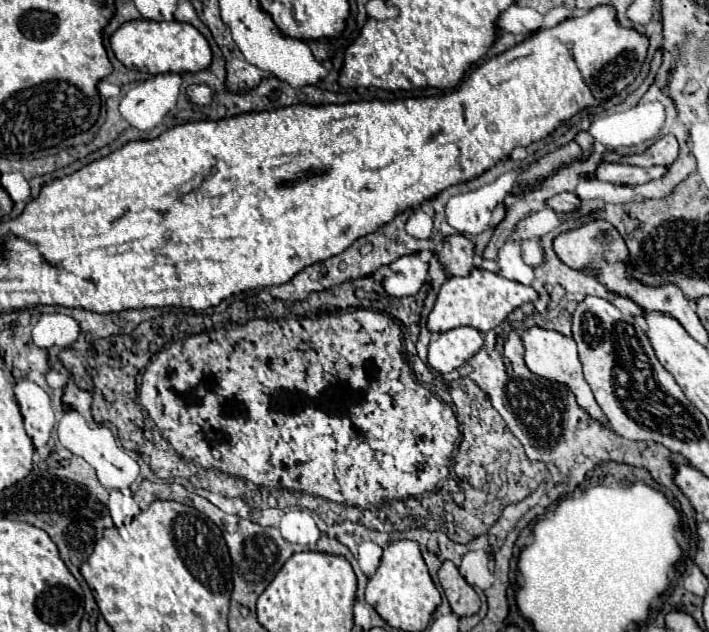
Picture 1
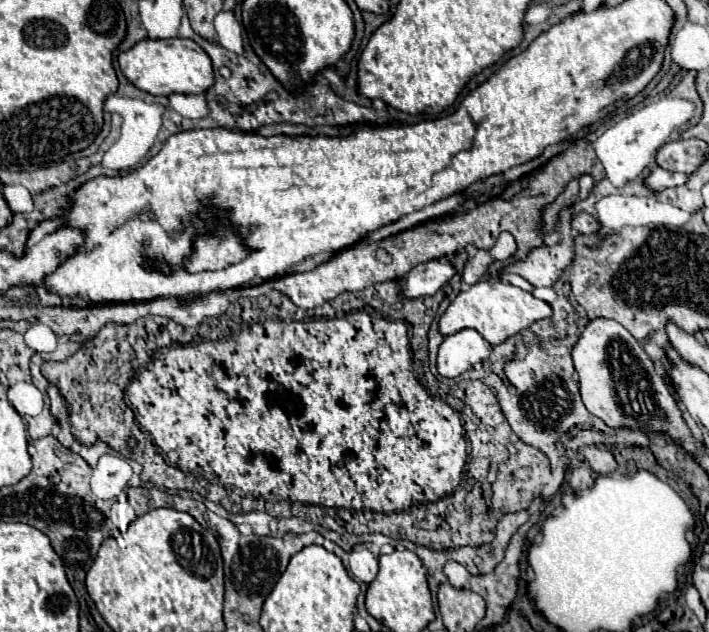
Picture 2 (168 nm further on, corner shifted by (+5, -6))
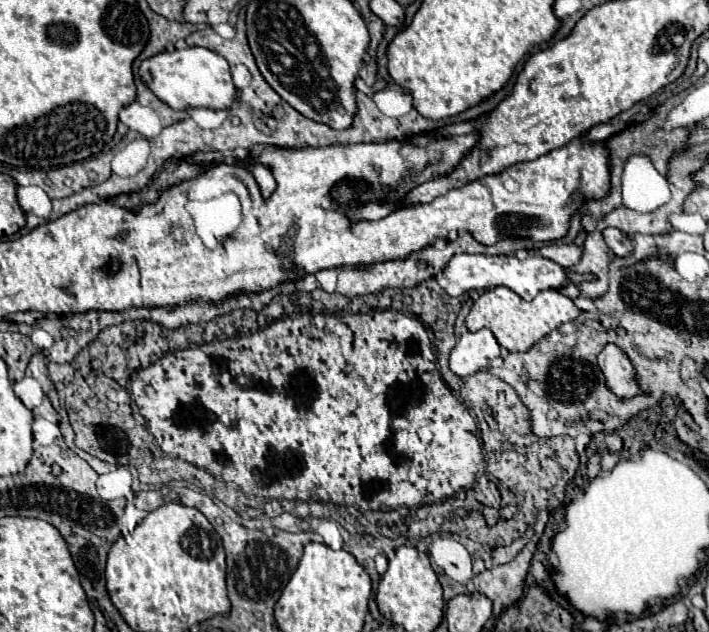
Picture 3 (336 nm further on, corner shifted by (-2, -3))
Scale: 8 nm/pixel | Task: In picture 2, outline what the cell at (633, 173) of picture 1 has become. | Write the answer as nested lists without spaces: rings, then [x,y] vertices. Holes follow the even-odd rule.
[[[654,168],[650,172],[650,176],[646,178],[646,186],[650,186],[652,190],[660,192],[664,188],[674,188],[674,186],[682,186],[688,182],[688,174],[680,174],[680,172],[670,172],[664,168]]]

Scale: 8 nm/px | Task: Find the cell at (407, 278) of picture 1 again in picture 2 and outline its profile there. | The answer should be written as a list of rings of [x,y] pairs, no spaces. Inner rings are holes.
[[[424,262],[406,274],[406,286],[402,286],[402,294],[406,298],[434,296],[444,284],[452,280],[456,274],[456,266],[450,262]]]

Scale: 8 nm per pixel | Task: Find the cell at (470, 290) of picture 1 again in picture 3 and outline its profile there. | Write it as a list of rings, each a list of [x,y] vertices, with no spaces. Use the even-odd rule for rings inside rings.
[[[491,287],[475,299],[469,315],[465,317],[465,327],[469,331],[479,331],[487,327],[489,331],[493,331],[499,345],[507,351],[525,351],[543,335],[547,335],[561,323],[575,319],[577,315],[579,309],[573,305],[569,297],[563,297],[559,291],[539,291],[539,295],[531,303],[527,303],[509,287]]]

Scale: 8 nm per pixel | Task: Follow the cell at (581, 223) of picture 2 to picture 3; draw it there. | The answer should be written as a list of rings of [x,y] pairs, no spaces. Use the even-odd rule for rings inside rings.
[[[613,227],[603,229],[603,239],[605,239],[605,243],[609,245],[609,249],[615,255],[621,255],[623,257],[623,255],[629,255],[631,249],[633,249],[631,239],[625,233],[621,233],[619,229],[613,229]]]

